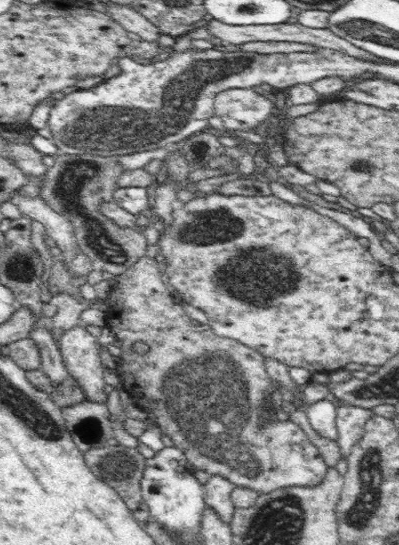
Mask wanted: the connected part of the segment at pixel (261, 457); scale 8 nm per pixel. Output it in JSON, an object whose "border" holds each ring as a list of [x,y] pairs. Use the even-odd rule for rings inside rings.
{"border":[[[151,253],[139,258],[119,275],[118,282],[112,287],[109,305],[106,326],[121,340],[117,371],[126,395],[147,411],[162,434],[171,437],[174,446],[183,451],[193,468],[227,477],[234,487],[252,487],[260,494],[271,494],[273,490],[290,486],[313,486],[325,478],[328,466],[297,424],[289,419],[277,419],[263,425],[263,404],[267,402],[273,381],[265,369],[263,355],[236,341],[231,341],[233,346],[225,352],[219,350],[215,354],[207,352],[203,346],[187,348],[187,313],[181,304],[173,302],[162,264]],[[135,342],[148,344],[149,351],[145,354],[133,351],[131,346]]]}

